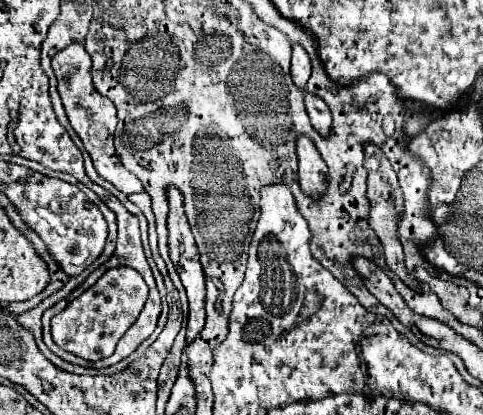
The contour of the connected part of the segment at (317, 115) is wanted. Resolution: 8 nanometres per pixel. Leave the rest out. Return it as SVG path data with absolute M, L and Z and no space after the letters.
M307 91L307 93L305 93L305 107L307 107L307 113L309 113L309 117L311 117L311 125L313 125L323 137L327 137L327 135L329 135L329 129L331 129L331 111L329 111L327 103Z

